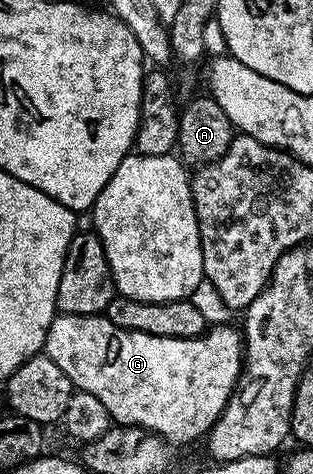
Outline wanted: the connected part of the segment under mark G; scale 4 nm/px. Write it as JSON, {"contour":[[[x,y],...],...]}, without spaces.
{"contour":[[[66,314],[56,315],[53,323],[47,331],[47,343],[45,345],[45,354],[49,358],[53,358],[53,362],[57,362],[57,366],[61,366],[61,370],[65,370],[65,374],[70,378],[72,385],[78,391],[88,392],[97,398],[101,398],[101,402],[105,406],[105,410],[109,410],[112,421],[119,424],[138,424],[140,428],[147,428],[151,432],[155,432],[164,440],[172,445],[187,444],[190,440],[202,441],[210,432],[211,428],[217,422],[217,418],[225,410],[227,399],[235,393],[239,383],[239,373],[243,370],[243,338],[238,327],[232,326],[211,326],[206,332],[202,332],[199,336],[193,338],[173,338],[172,336],[154,336],[148,332],[136,332],[130,328],[122,328],[117,326],[106,315],[98,316],[69,316]]]}

